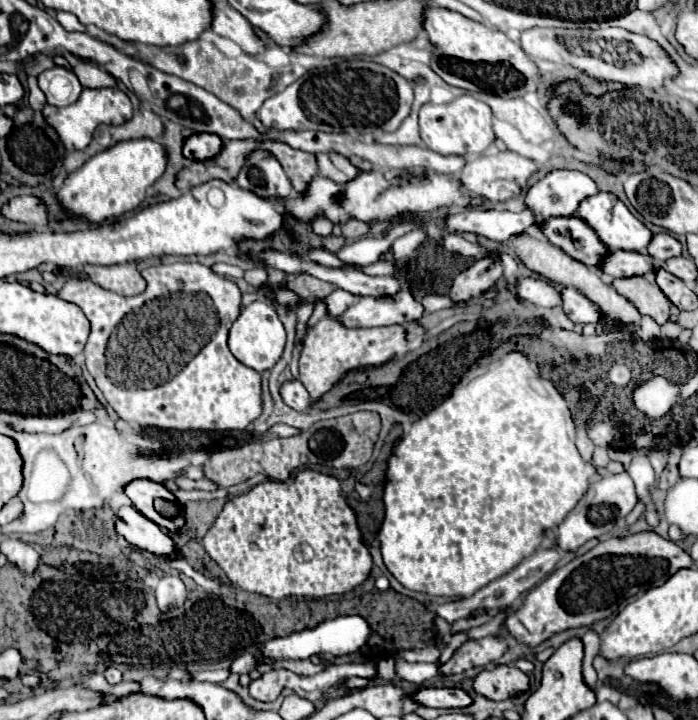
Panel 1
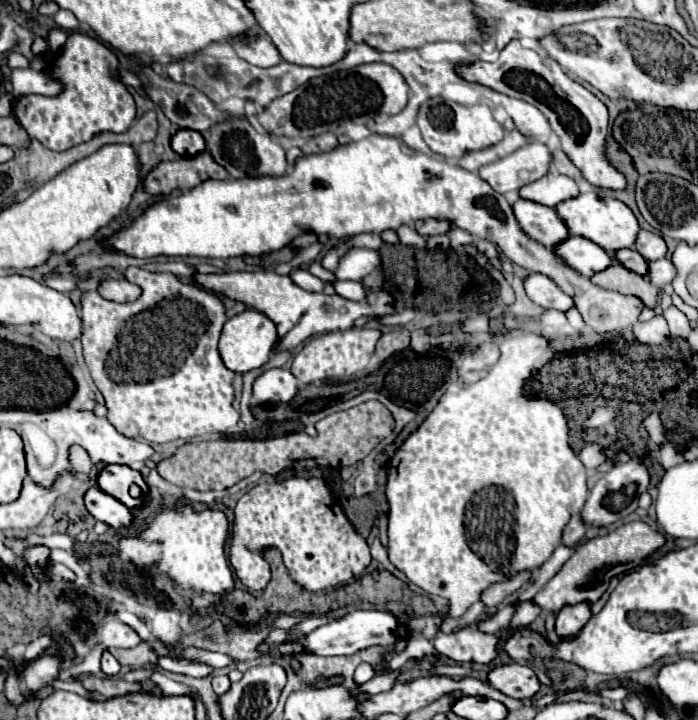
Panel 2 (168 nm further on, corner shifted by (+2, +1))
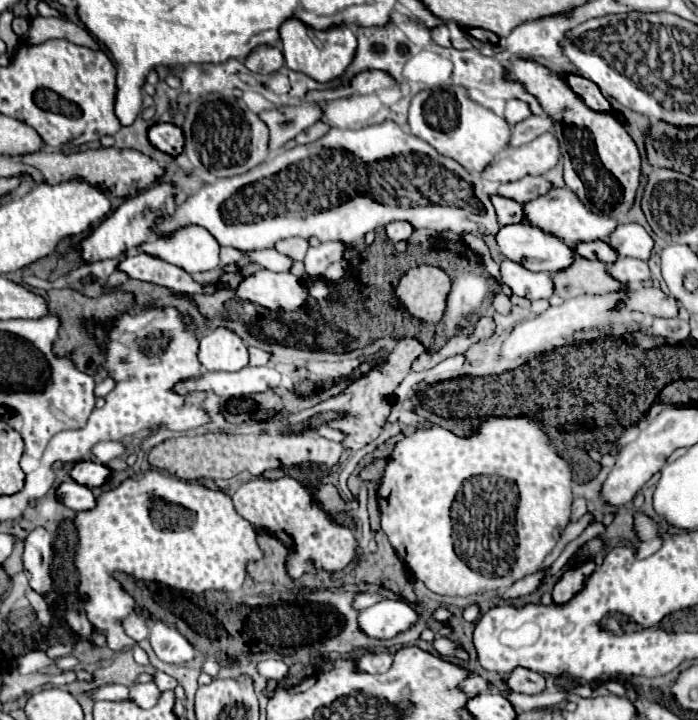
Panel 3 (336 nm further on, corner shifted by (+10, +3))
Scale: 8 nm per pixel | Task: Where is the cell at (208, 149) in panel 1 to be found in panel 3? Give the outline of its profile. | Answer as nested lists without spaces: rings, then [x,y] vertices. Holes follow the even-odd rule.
[[[157,123],[149,129],[149,141],[163,153],[171,157],[179,157],[183,153],[185,137],[183,129],[175,123]]]

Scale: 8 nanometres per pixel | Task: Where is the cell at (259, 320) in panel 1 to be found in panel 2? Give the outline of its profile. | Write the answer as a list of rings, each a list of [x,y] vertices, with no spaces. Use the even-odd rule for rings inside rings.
[[[243,311],[241,315],[235,315],[225,323],[219,339],[219,355],[229,371],[247,373],[269,361],[275,343],[277,343],[277,329],[273,327],[273,323],[269,323],[269,319],[265,319],[265,315],[261,315],[259,311]]]

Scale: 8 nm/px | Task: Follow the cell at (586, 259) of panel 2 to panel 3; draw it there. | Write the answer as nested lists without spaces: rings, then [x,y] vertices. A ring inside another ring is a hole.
[[[529,223],[507,225],[497,233],[495,239],[497,239],[503,255],[507,255],[507,259],[517,261],[531,271],[555,273],[555,271],[561,271],[561,269],[567,269],[569,265],[573,265],[573,261],[577,257],[575,249],[565,245],[565,241],[561,241],[561,237],[553,237],[553,233],[545,233],[543,229],[537,229],[535,225],[529,225]]]

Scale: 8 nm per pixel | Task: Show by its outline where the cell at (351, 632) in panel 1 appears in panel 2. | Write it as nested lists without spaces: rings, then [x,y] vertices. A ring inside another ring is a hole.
[[[357,609],[357,611],[343,615],[339,621],[333,621],[329,625],[315,629],[313,633],[309,633],[305,639],[301,639],[297,643],[281,643],[279,651],[281,653],[297,653],[299,649],[305,649],[315,655],[353,655],[353,653],[373,647],[373,645],[391,647],[395,643],[397,625],[399,625],[399,621],[397,621],[395,613],[391,613],[391,611],[379,611],[379,609],[361,611],[361,609]]]

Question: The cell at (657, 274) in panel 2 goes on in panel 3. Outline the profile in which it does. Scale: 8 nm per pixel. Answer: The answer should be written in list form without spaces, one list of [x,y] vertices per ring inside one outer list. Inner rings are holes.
[[[617,259],[615,263],[607,265],[609,273],[619,279],[621,283],[643,283],[643,281],[649,281],[651,279],[651,269],[647,265],[647,261],[641,261],[641,259]]]

